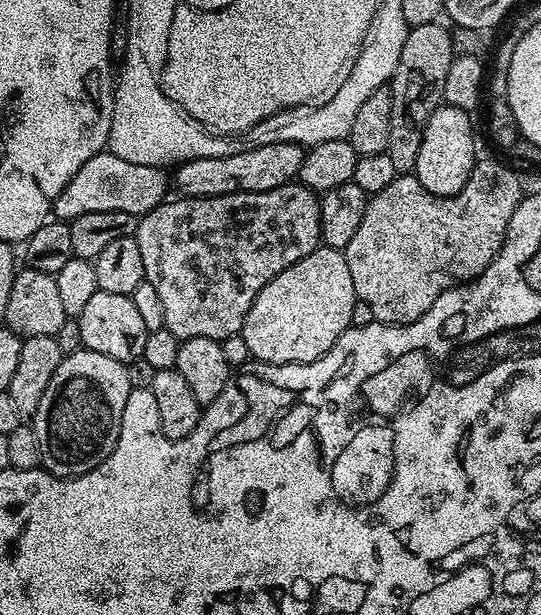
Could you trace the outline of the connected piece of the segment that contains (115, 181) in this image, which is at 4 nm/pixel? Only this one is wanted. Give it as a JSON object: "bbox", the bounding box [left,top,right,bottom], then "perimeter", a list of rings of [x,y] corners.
{"bbox":[54,151,170,223],"perimeter":[[[110,151],[99,153],[86,159],[86,163],[82,163],[82,167],[78,167],[78,175],[74,175],[74,179],[70,179],[70,183],[66,183],[66,187],[58,195],[54,206],[55,216],[61,221],[71,223],[78,215],[90,215],[90,211],[126,211],[139,219],[154,207],[164,204],[169,196],[170,177],[169,174],[167,177],[164,173],[167,172],[158,165],[126,163],[126,159],[118,159],[118,155],[114,155]]]}

